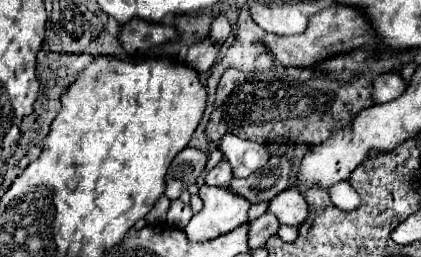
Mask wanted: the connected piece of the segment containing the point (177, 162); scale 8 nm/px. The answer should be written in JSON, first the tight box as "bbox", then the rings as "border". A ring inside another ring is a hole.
{"bbox":[164,148,206,200],"border":[[[184,148],[172,160],[166,172],[166,190],[164,196],[176,200],[190,184],[196,184],[206,168],[206,154],[196,148]]]}

